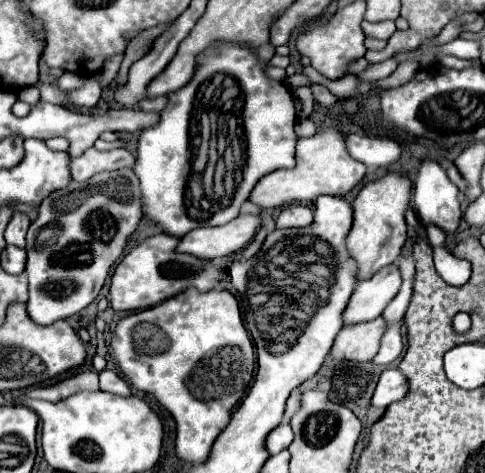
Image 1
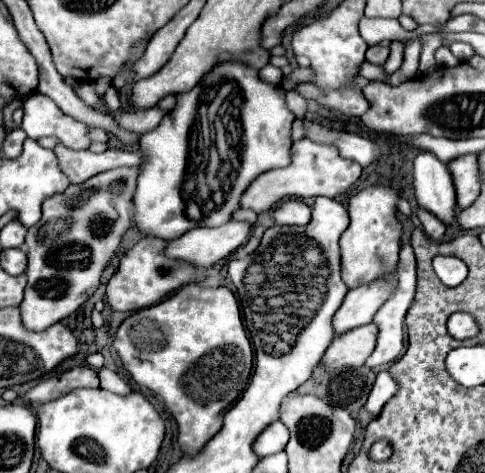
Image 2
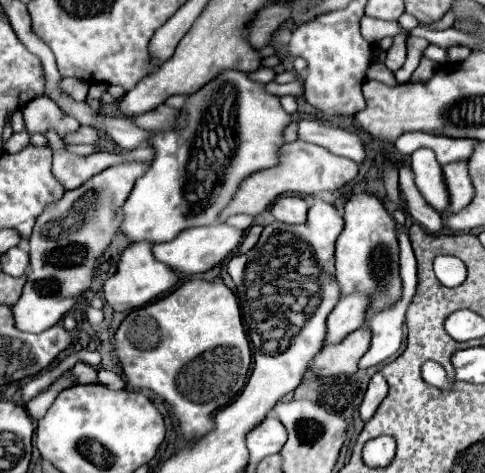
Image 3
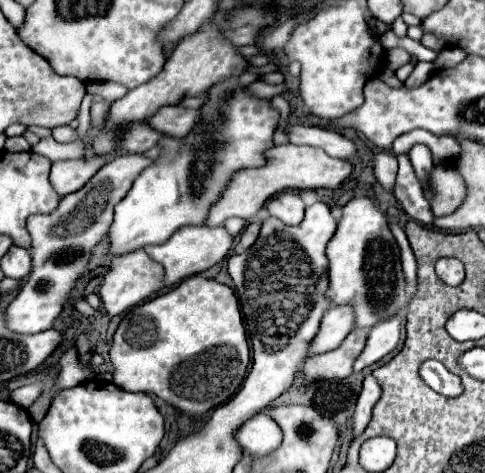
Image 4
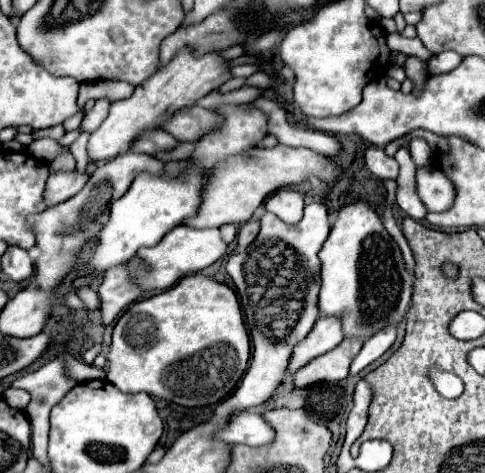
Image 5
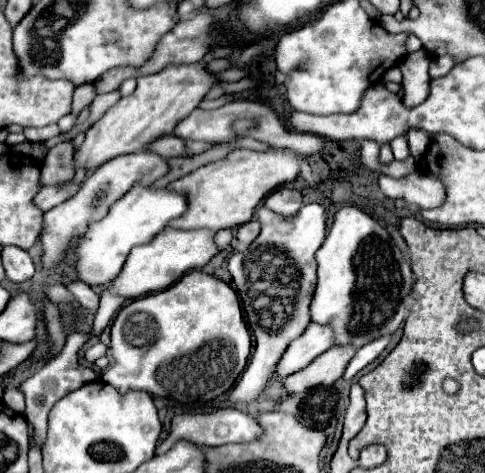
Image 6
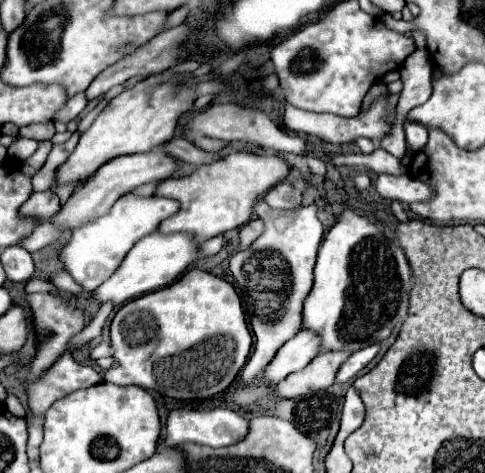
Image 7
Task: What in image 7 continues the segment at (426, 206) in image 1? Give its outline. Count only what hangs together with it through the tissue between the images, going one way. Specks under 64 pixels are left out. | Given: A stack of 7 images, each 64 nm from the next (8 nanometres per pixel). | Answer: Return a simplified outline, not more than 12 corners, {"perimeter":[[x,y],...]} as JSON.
{"perimeter":[[414,120],[404,124],[412,152],[424,148],[428,130]]}

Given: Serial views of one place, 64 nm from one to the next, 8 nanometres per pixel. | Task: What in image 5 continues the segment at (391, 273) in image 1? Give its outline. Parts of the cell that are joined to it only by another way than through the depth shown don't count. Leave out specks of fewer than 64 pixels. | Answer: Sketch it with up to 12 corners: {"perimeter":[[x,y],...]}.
{"perimeter":[[318,318],[294,346],[288,374],[342,342],[340,320]]}

